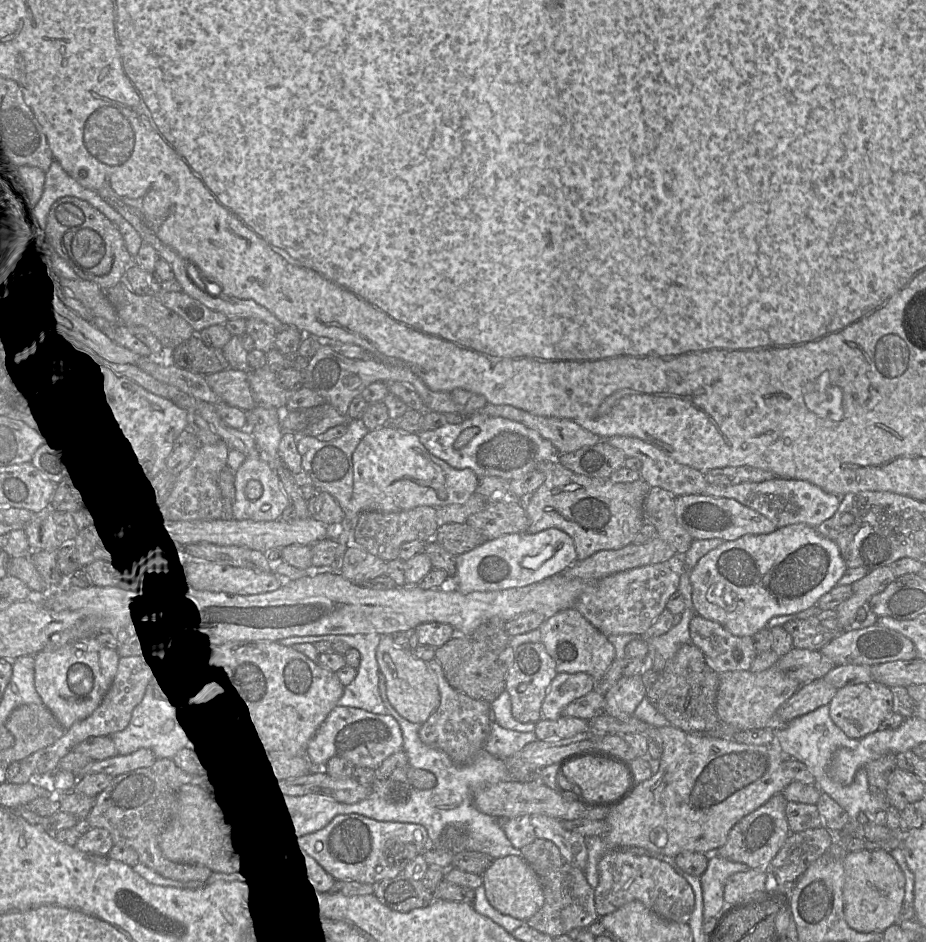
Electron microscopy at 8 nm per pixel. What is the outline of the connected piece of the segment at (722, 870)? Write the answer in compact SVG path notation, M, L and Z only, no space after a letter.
M706 854L708 865L700 877L703 901L703 920L717 918L726 903L724 902L724 886L727 878L750 868L743 863L724 859L717 854Z

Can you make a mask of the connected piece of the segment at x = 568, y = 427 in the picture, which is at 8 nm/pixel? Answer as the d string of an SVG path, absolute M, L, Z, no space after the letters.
M488 402L477 413L522 423L549 440L558 453L573 452L584 446L594 445L602 440L598 435L572 420L538 416L511 405L495 405Z

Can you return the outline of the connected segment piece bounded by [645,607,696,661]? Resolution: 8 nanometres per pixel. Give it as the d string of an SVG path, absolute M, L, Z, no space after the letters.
M693 608L684 610L682 615L674 615L674 626L664 635L645 638L649 646L653 647L665 661L669 661L674 657L677 651L690 642L690 621L695 615Z

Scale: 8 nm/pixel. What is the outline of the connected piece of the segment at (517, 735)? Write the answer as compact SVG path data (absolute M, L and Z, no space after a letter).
M493 721L484 750L499 759L506 759L535 740L537 737L534 732L506 729Z

